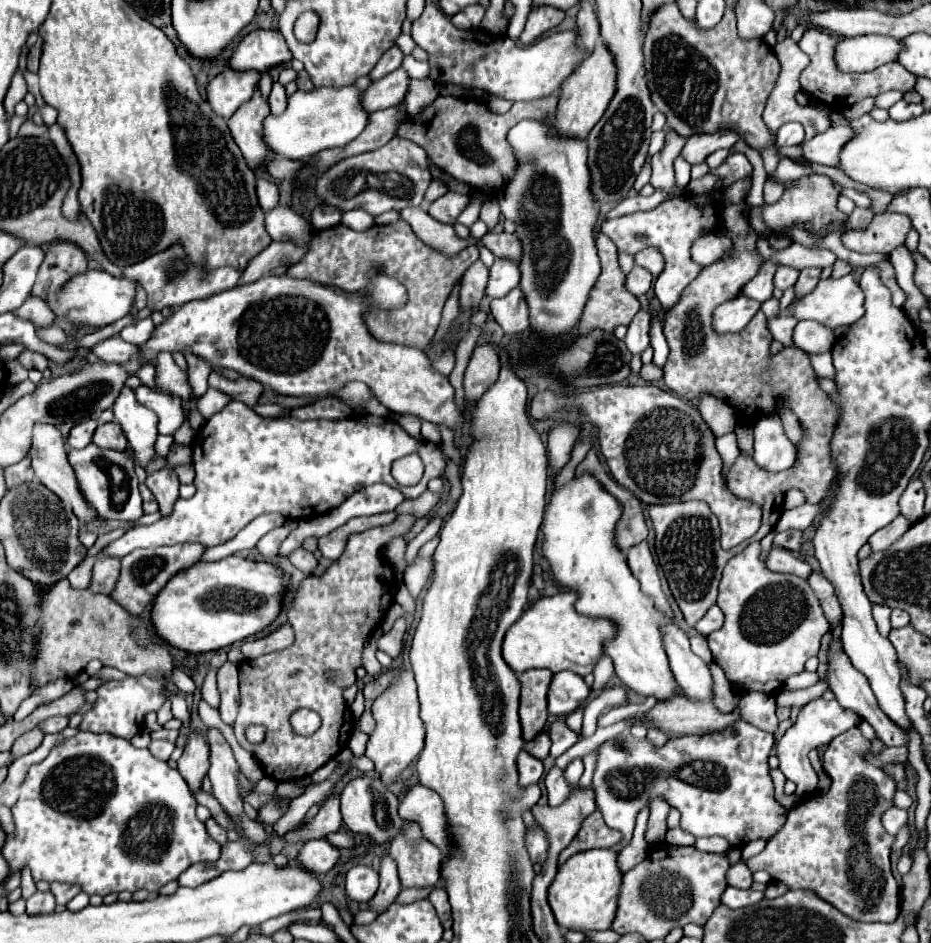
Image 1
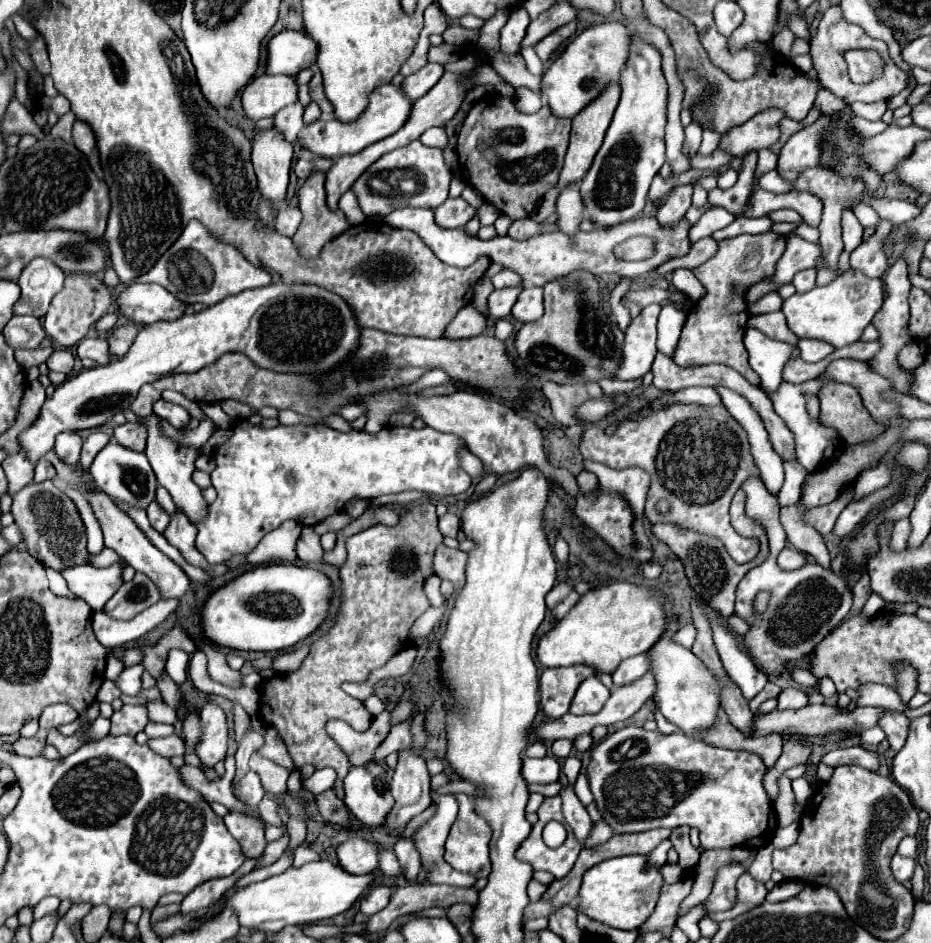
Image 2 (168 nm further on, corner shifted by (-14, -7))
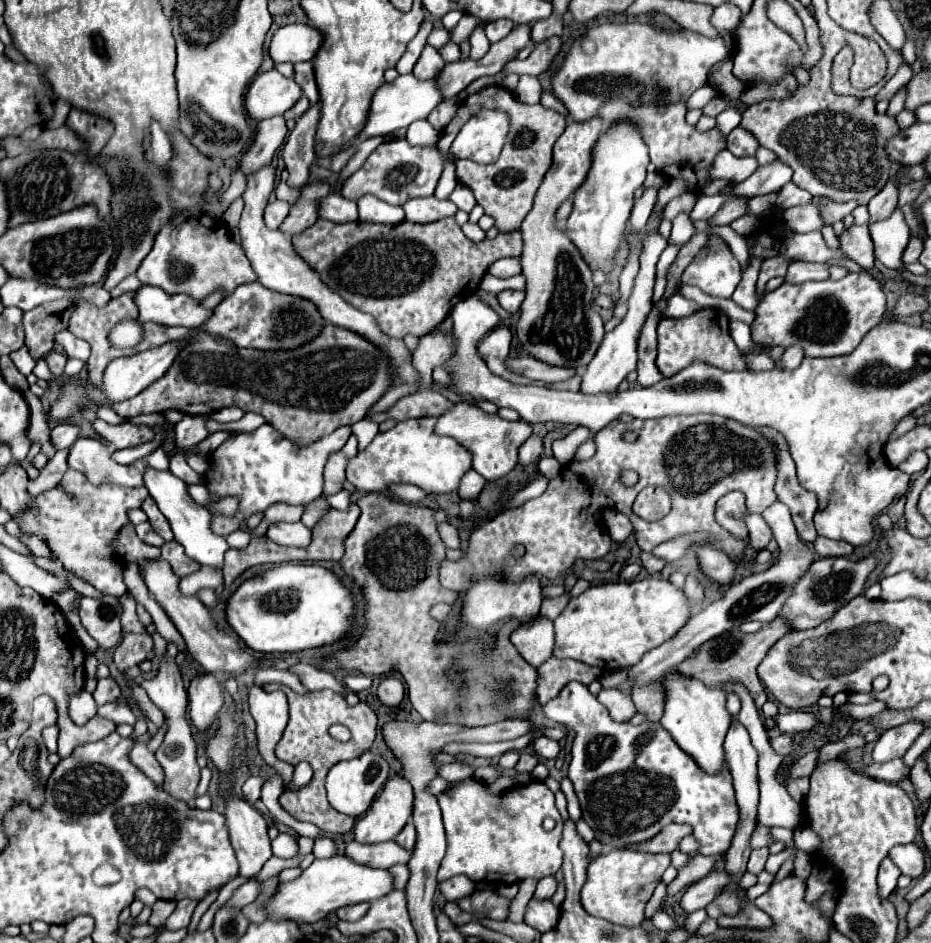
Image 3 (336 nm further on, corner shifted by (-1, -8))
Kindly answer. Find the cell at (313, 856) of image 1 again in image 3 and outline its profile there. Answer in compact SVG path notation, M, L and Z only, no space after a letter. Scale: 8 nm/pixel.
M349 842L345 854L359 864L375 866L375 868L389 868L393 864L407 864L411 854L397 846L395 842L381 842L381 844L359 844Z

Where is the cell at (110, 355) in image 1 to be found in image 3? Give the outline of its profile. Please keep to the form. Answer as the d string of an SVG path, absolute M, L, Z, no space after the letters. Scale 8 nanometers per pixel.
M61 330L61 332L55 336L55 340L57 340L57 344L63 346L63 350L65 350L65 354L67 354L69 358L79 358L79 360L87 362L89 354L91 354L91 348L89 348L89 344L87 344L85 340L75 338L75 334L71 334L69 330Z

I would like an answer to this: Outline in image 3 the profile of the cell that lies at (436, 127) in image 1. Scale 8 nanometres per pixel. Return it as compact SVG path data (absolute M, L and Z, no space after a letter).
M489 86L483 90L481 96L469 96L457 110L455 118L447 124L447 128L441 132L441 140L437 144L437 148L443 154L449 154L451 148L451 140L455 140L455 136L459 134L461 126L475 116L481 108L489 108L489 110L503 110L509 116L509 134L507 134L507 142L501 150L501 156L497 162L489 164L489 166L481 166L477 162L467 162L467 160L455 160L457 166L457 180L463 182L465 186L469 186L475 194L475 200L479 206L483 206L485 214L495 218L495 226L501 232L511 232L511 230L519 230L523 218L527 216L527 212L531 210L533 204L533 196L539 188L539 184L543 182L545 172L551 166L551 152L553 152L553 144L555 140L563 134L567 120L563 122L563 114L551 110L551 108L543 108L541 104L523 104L519 102L509 90L501 88L501 86Z

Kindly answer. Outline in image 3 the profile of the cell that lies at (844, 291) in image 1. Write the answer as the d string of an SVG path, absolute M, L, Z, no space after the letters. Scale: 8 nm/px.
M849 272L841 280L783 284L773 292L767 292L751 324L751 336L759 344L767 346L793 346L799 344L805 356L845 356L851 354L861 338L881 322L885 314L885 294L879 282L869 272Z

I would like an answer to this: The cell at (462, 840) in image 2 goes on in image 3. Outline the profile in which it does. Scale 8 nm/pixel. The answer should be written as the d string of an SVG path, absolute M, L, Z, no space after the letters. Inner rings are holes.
M465 780L449 794L441 794L439 806L447 832L447 854L439 866L439 882L465 874L471 880L485 880L489 884L515 884L525 878L541 880L553 876L561 868L561 816L555 808L553 792L543 782L531 780L495 798L481 782ZM545 818L557 822L551 832L541 828Z

